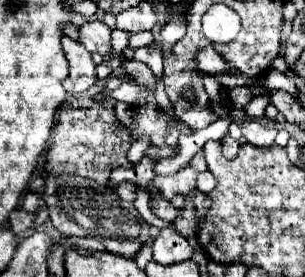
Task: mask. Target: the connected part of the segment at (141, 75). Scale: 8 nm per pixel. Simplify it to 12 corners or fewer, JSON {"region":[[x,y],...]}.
{"region":[[122,54],[124,70],[154,92],[152,70],[142,62],[128,62]]}

